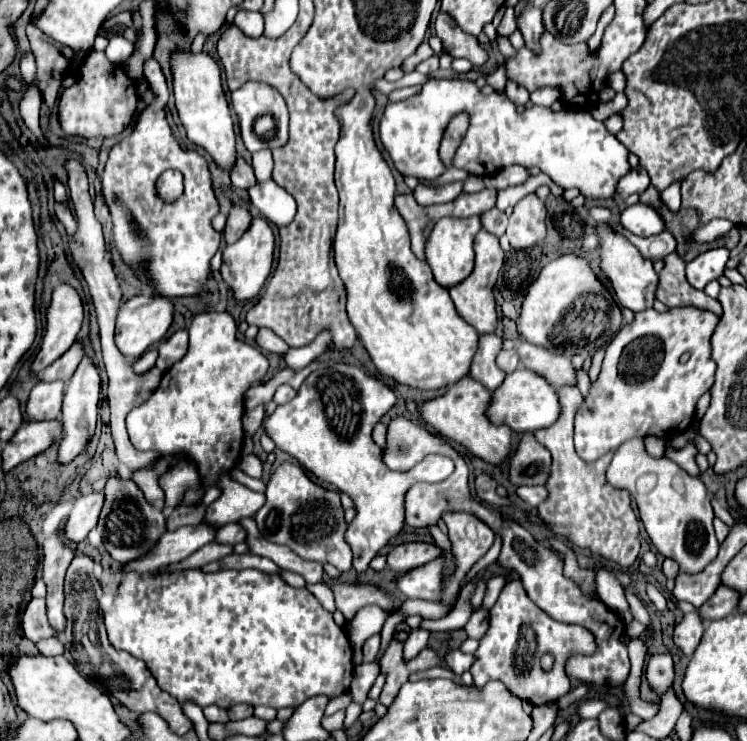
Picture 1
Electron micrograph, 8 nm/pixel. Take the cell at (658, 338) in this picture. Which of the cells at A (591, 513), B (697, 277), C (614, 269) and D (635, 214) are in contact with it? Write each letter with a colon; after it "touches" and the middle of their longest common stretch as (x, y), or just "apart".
A: touches (574, 443)
B: apart
C: touches (644, 309)
D: apart

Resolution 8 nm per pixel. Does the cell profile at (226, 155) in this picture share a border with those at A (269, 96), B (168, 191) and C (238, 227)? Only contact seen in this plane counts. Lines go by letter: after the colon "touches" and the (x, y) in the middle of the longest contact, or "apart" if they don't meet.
A: touches (231, 109)
B: apart
C: apart

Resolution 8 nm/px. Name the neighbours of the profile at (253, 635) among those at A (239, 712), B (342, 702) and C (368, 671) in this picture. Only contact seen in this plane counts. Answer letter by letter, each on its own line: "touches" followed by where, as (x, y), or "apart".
A: touches (242, 703)
B: touches (340, 694)
C: touches (352, 678)

